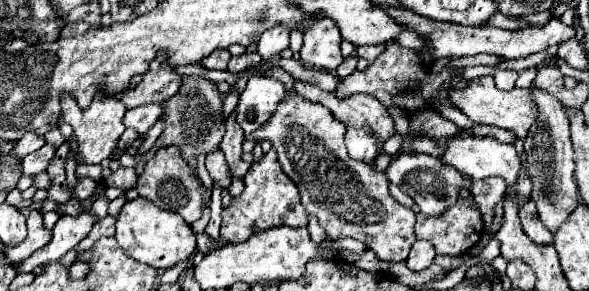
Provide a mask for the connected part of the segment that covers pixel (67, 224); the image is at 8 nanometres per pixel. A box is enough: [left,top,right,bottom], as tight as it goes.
[17,210,97,272]

